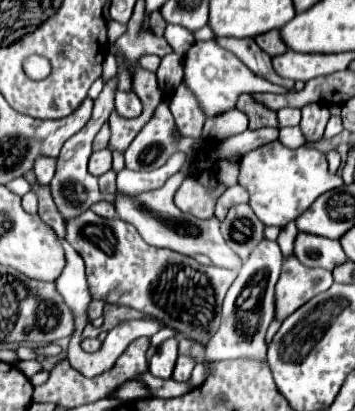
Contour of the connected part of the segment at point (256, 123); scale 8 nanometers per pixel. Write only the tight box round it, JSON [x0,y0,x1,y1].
[237,94,279,130]

